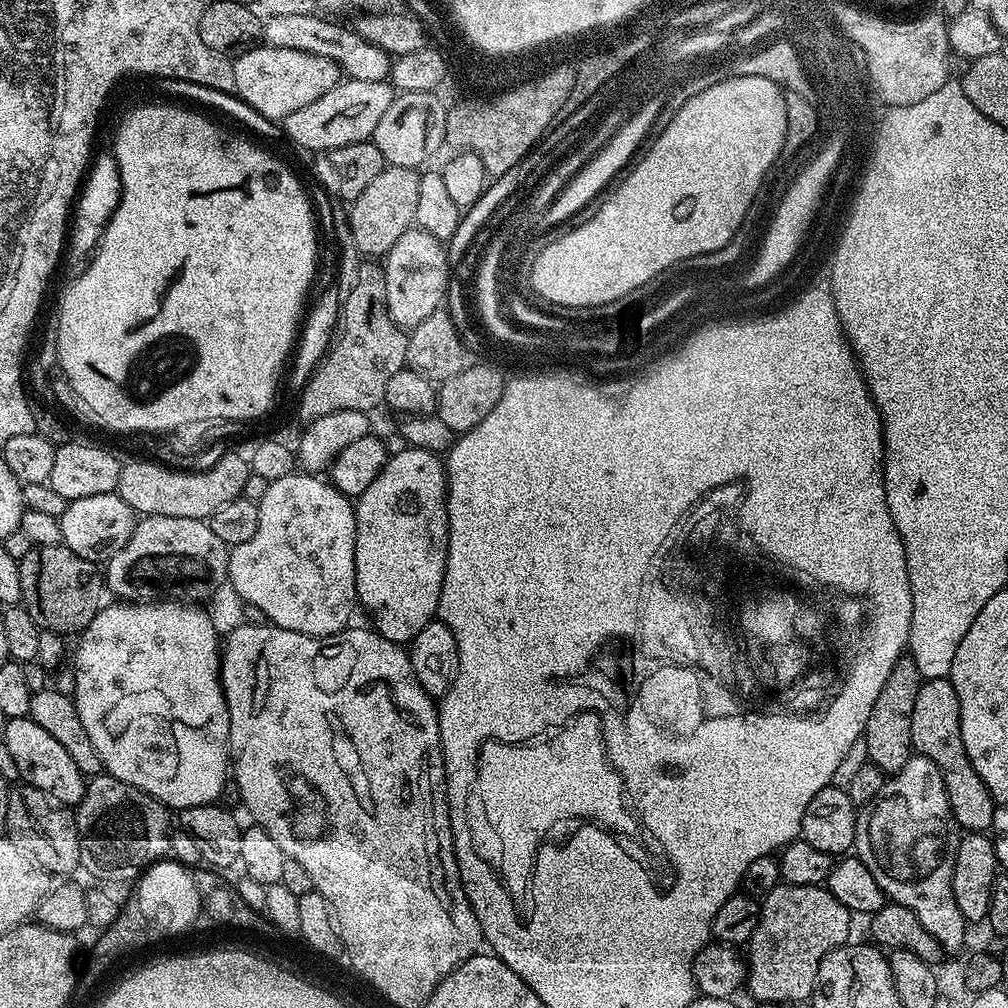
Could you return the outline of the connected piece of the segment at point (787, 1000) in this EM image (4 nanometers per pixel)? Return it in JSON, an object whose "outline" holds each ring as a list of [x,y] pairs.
{"outline":[[[785,882],[777,884],[770,894],[763,897],[760,909],[760,921],[754,934],[746,945],[746,963],[748,965],[748,979],[746,992],[764,1004],[796,1004],[799,1000],[807,1001],[814,990],[814,982],[818,978],[818,966],[830,950],[840,948],[849,943],[852,932],[854,913],[834,894],[828,892],[827,887],[819,884],[792,885]]]}

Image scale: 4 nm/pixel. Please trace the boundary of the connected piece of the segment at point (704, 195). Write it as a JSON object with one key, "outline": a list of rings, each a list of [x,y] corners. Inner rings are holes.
{"outline":[[[738,77],[730,78],[702,90],[694,98],[690,98],[684,105],[672,115],[672,119],[663,125],[660,137],[652,144],[652,149],[641,158],[635,161],[636,169],[621,182],[616,188],[616,193],[612,197],[605,199],[601,208],[592,217],[569,227],[567,231],[560,235],[556,242],[546,246],[537,261],[534,262],[530,277],[530,288],[540,295],[541,301],[562,302],[562,306],[574,306],[575,308],[589,308],[598,306],[606,302],[614,302],[626,294],[636,291],[643,284],[652,284],[661,274],[672,269],[676,265],[683,265],[684,260],[694,259],[696,256],[710,255],[720,248],[724,248],[736,236],[744,219],[756,203],[756,191],[760,188],[760,183],[764,180],[764,175],[773,171],[778,149],[780,149],[780,136],[784,136],[784,116],[786,115],[786,102],[784,92],[781,87],[767,78],[762,77]]]}

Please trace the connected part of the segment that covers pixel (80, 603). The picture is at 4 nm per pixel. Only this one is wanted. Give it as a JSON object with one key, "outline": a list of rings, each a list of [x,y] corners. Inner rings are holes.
{"outline":[[[65,544],[34,546],[26,558],[18,561],[22,606],[41,629],[54,631],[65,638],[83,632],[100,613],[106,600],[106,580],[97,561],[78,558]]]}

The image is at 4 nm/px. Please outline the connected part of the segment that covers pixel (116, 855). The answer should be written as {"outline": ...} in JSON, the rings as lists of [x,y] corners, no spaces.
{"outline":[[[107,774],[93,776],[87,781],[84,796],[75,805],[76,829],[80,835],[80,868],[88,871],[96,882],[135,881],[145,869],[169,855],[169,809],[150,794]]]}

